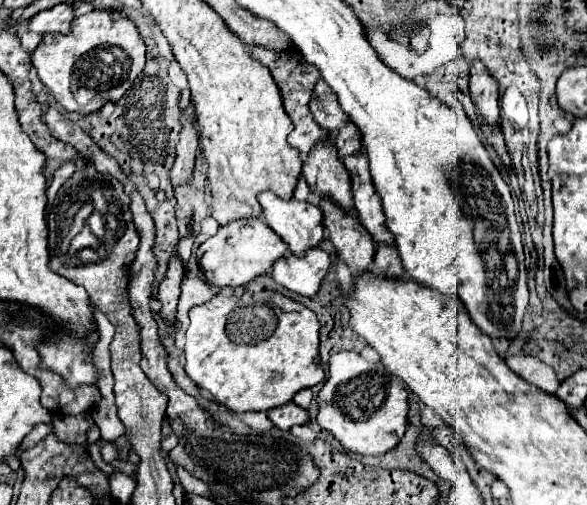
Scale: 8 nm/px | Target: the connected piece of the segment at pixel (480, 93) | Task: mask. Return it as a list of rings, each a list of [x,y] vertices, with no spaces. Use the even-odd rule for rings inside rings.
[[[474,61],[470,67],[470,95],[486,123],[498,123],[498,83],[482,61]]]

